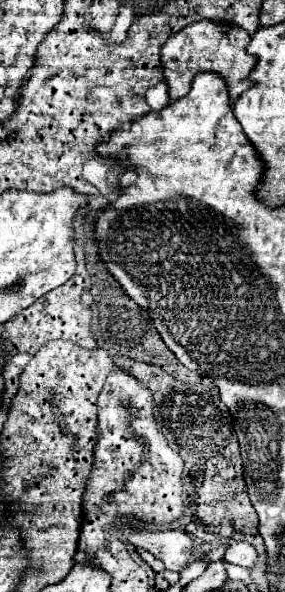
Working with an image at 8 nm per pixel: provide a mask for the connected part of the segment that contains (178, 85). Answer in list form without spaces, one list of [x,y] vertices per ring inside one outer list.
[[[209,19],[199,23],[189,23],[183,31],[171,35],[161,51],[163,73],[169,85],[171,101],[187,95],[191,79],[201,71],[217,71],[217,73],[221,71],[221,75],[225,75],[225,81],[229,85],[231,101],[235,101],[245,89],[251,87],[249,71],[255,67],[255,57],[245,51],[247,43],[249,43],[249,33],[243,31],[243,27],[231,27],[231,23],[211,23]]]

